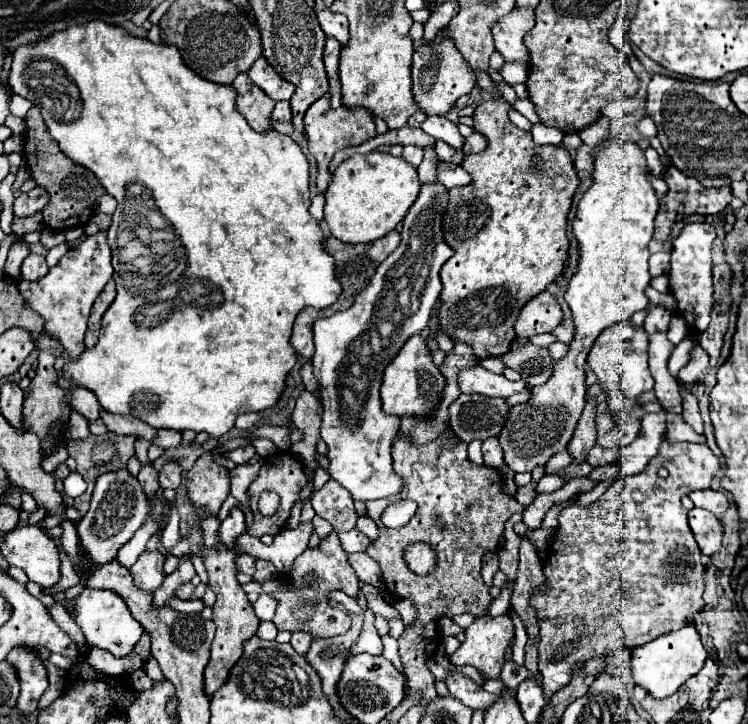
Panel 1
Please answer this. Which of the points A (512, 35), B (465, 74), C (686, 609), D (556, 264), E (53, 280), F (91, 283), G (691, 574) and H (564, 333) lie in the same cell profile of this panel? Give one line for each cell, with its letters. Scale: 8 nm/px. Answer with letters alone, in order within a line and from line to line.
A
B
C G
D
E F
H

